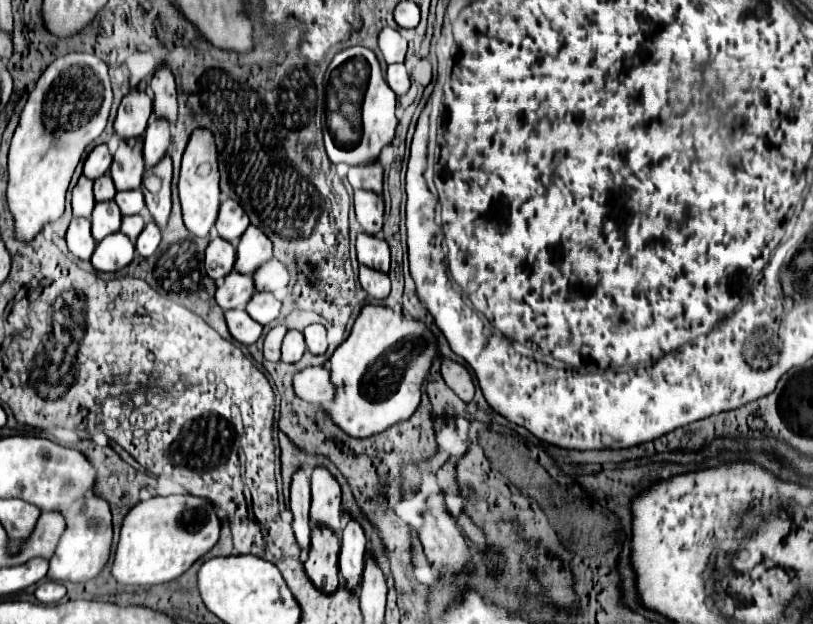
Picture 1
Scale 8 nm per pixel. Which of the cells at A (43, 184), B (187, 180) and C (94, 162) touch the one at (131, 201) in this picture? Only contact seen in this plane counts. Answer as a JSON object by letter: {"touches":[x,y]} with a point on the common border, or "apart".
{"A":"apart","B":"apart","C":"apart"}

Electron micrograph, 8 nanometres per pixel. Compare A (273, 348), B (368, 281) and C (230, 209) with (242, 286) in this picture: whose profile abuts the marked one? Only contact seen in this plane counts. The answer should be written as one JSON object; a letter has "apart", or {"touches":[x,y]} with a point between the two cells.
{"A":"apart","B":"apart","C":"apart"}

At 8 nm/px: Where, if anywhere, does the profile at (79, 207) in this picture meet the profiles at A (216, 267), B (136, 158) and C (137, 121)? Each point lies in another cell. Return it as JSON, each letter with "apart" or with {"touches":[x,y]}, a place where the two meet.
{"A":"apart","B":"apart","C":"apart"}

